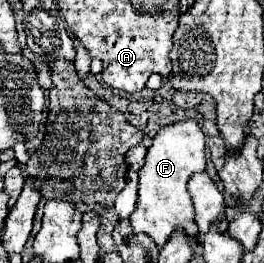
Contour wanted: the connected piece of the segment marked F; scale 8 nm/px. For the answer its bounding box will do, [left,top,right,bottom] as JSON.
[131,118,205,246]

